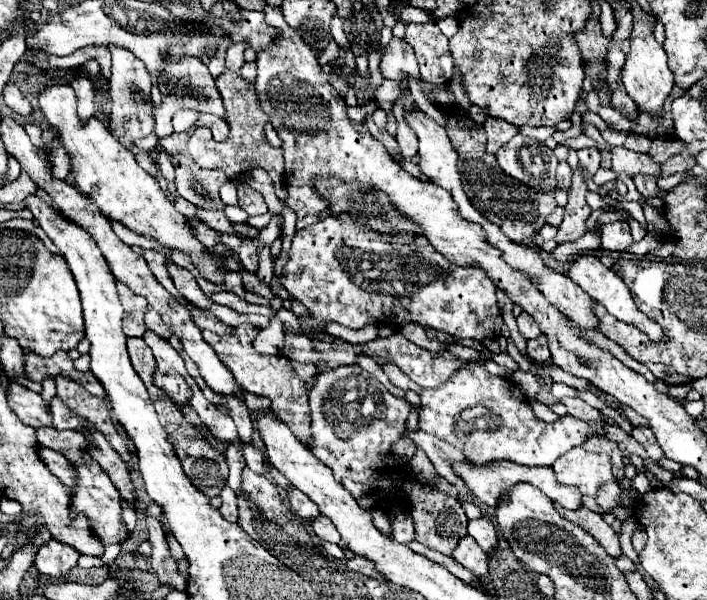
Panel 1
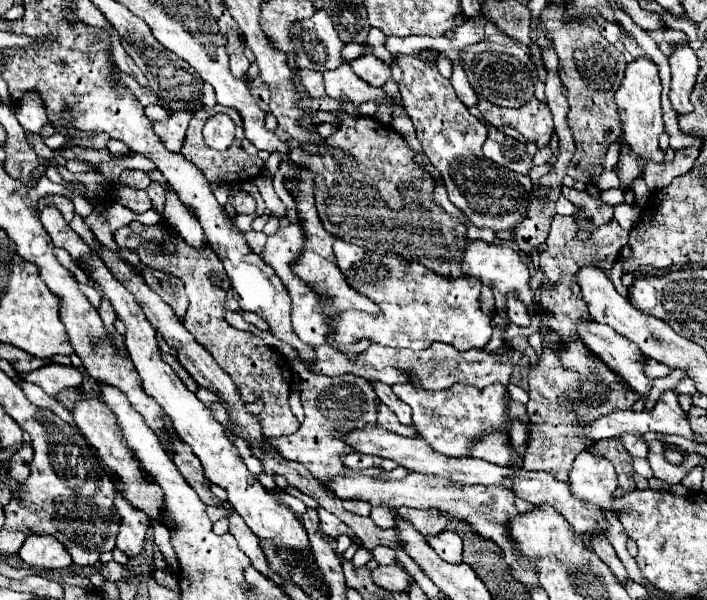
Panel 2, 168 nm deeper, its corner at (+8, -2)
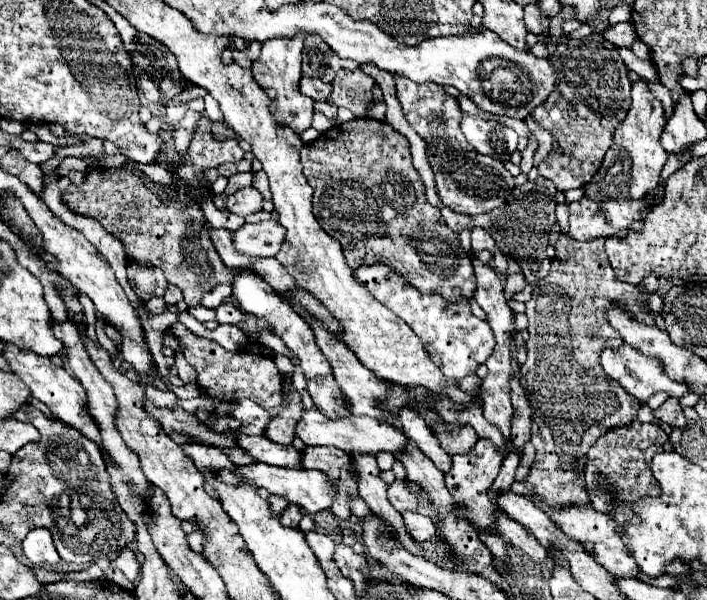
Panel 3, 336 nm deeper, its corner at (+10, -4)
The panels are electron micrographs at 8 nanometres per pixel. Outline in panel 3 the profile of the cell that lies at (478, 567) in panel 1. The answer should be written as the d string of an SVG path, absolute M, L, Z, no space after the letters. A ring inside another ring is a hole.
M403 513L405 529L409 529L411 537L417 541L435 541L437 539L437 525L431 517L425 517L421 513Z

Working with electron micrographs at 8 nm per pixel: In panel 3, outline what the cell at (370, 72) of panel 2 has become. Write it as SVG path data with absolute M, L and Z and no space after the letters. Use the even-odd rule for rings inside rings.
M341 69L333 83L337 85L337 93L333 87L333 93L329 97L329 103L335 103L337 107L347 107L353 111L355 117L365 115L365 107L371 101L371 91L377 85L373 77L365 75L361 69Z

